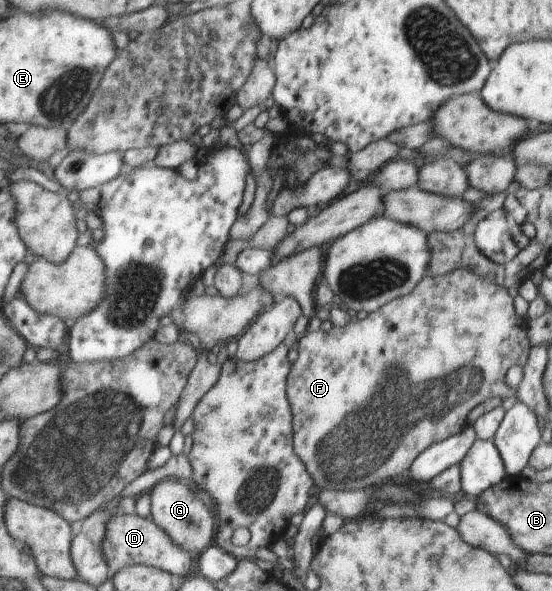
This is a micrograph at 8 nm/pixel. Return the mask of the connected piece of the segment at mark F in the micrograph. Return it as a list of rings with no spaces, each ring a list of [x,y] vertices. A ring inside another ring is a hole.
[[[457,268],[445,275],[427,274],[416,285],[414,291],[391,300],[361,321],[349,322],[344,327],[333,327],[330,331],[307,330],[300,337],[298,357],[291,364],[291,371],[287,378],[286,394],[294,413],[294,451],[321,490],[356,490],[367,486],[378,486],[390,477],[394,479],[398,477],[402,482],[404,475],[409,477],[410,467],[418,455],[421,455],[431,444],[446,440],[468,427],[467,416],[474,407],[478,407],[489,398],[499,398],[504,401],[517,395],[516,389],[506,385],[506,374],[515,365],[520,365],[522,368],[526,366],[532,346],[527,335],[528,323],[526,318],[516,314],[510,291],[511,289],[493,283],[492,280],[487,280],[484,275],[477,275],[469,268]]]

